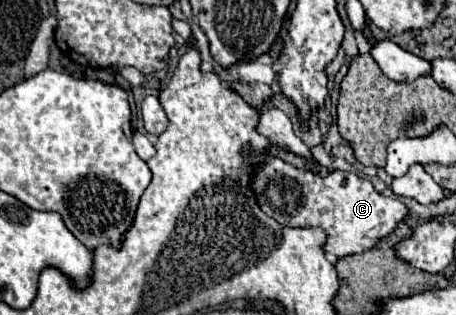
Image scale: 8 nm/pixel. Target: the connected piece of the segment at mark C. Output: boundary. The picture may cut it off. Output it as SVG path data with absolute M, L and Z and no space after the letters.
M269 157L257 165L251 175L251 191L261 211L277 223L301 229L321 227L327 233L323 251L335 257L355 255L367 251L367 247L375 247L375 239L389 235L397 221L407 215L407 209L399 199L379 195L371 181L357 173L335 169L327 177L321 177L307 169L297 169L279 157Z

